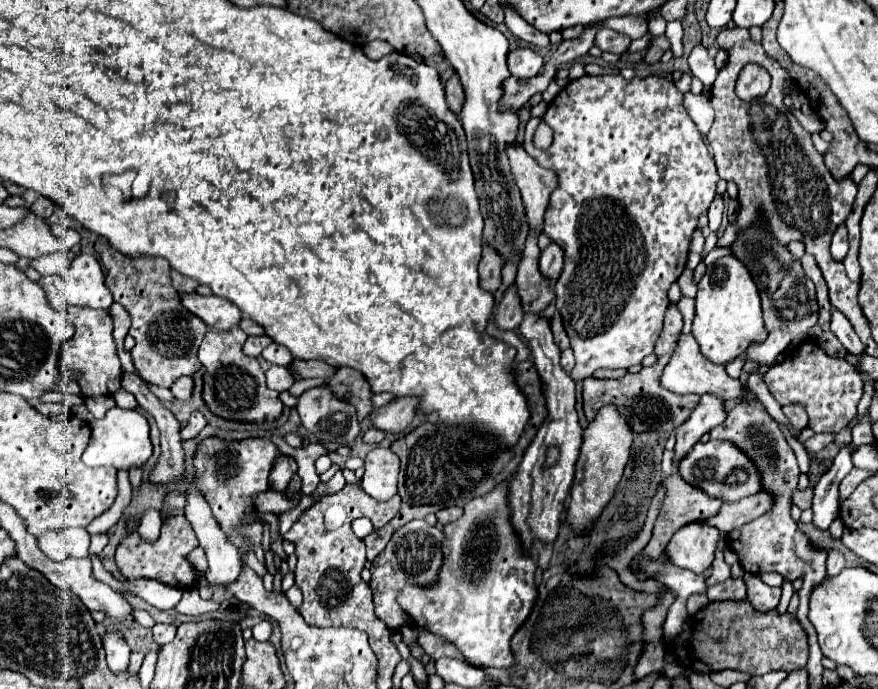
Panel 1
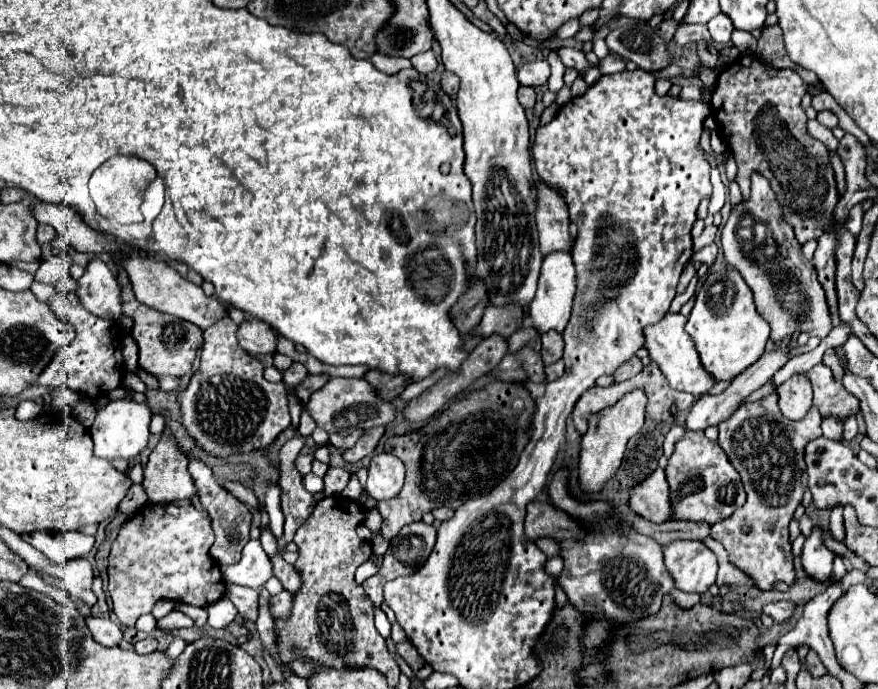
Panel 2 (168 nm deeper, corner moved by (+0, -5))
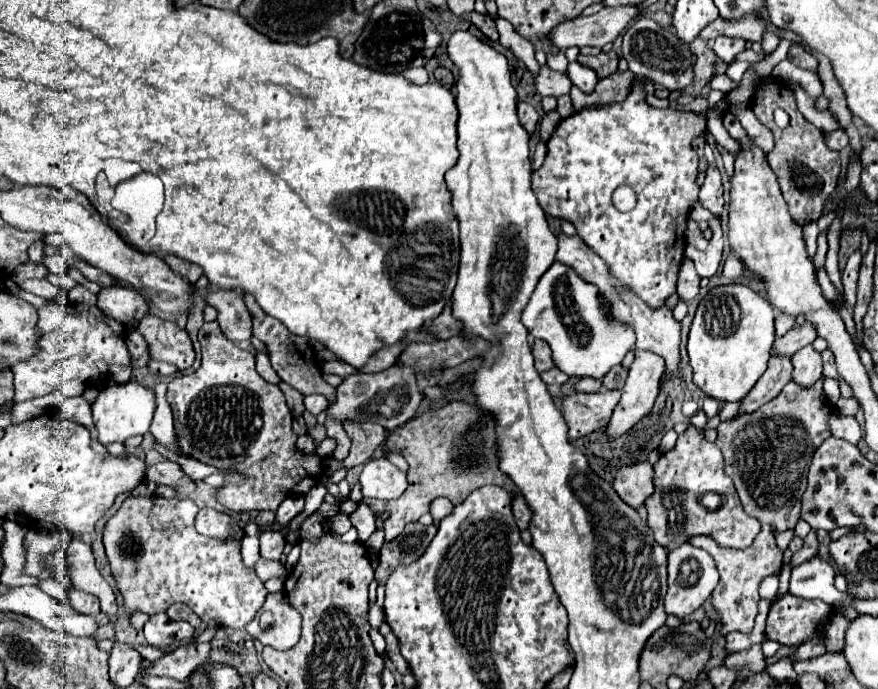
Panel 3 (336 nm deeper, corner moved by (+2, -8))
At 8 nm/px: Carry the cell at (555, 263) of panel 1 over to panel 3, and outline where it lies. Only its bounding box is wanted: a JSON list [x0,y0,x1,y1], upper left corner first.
[522,262,636,380]

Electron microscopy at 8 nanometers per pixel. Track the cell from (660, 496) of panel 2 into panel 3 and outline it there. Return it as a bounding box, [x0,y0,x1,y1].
[614,462,654,508]

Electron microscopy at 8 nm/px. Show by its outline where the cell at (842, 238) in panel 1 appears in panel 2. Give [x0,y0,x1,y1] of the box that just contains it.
[844,205,862,235]

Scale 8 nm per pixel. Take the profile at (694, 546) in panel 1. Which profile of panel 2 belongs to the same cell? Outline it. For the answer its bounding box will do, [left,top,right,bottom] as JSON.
[664,541,716,593]

